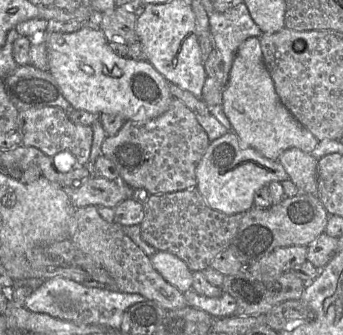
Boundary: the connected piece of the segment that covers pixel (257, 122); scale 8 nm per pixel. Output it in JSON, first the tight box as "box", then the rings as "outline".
{"box":[221,37,319,160],"outline":[[[258,37],[247,38],[238,48],[228,81],[222,90],[221,106],[231,123],[232,131],[240,140],[270,160],[277,160],[289,148],[311,153],[319,142],[281,102],[264,64]]]}

